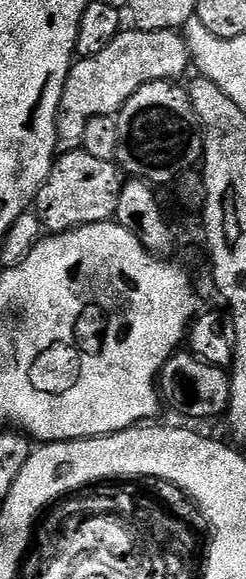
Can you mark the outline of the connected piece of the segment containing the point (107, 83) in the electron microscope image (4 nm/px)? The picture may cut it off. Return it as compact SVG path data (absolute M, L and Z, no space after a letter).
M123 30L100 54L75 59L64 82L64 94L58 107L58 147L62 152L77 152L82 147L84 128L100 115L117 117L118 111L148 82L181 81L186 67L191 67L190 48L177 31L152 30L139 32Z

